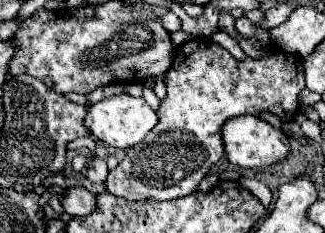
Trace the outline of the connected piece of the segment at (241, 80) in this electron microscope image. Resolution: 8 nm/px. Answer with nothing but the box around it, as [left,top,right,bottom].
[105,39,305,201]

